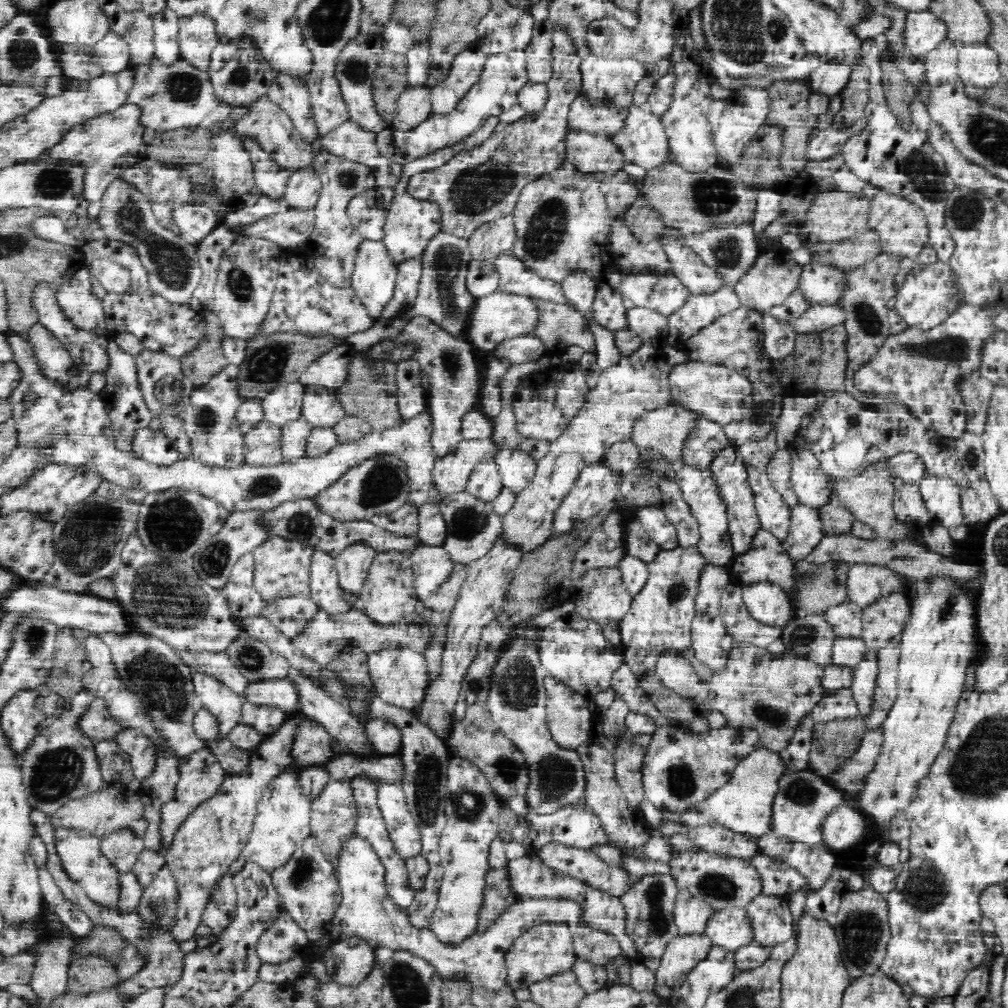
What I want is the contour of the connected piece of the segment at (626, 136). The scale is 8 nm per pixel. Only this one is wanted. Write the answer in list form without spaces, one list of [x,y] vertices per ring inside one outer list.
[[[646,103],[640,107],[631,105],[627,110],[625,119],[622,121],[621,127],[607,137],[624,155],[626,162],[634,162],[646,170],[662,164],[670,156],[667,134],[661,117],[655,115]]]

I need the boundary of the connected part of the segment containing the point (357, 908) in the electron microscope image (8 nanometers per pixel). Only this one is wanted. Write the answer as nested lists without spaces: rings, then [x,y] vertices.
[[[356,832],[342,840],[342,848],[336,857],[337,877],[342,893],[342,902],[335,918],[333,919],[329,937],[335,942],[348,937],[362,937],[370,945],[390,948],[393,951],[407,950],[416,956],[427,960],[440,974],[444,982],[451,979],[460,978],[465,980],[469,986],[483,988],[488,992],[500,992],[507,984],[507,970],[505,969],[505,954],[511,944],[526,930],[533,926],[539,926],[545,922],[564,923],[570,928],[575,928],[580,924],[579,909],[569,900],[550,900],[550,899],[528,899],[517,900],[504,914],[492,924],[488,929],[481,933],[468,935],[464,940],[457,943],[444,943],[430,929],[414,929],[408,921],[407,911],[400,911],[398,906],[391,908],[384,888],[384,867],[380,863],[379,857],[374,853],[373,847],[360,837]]]

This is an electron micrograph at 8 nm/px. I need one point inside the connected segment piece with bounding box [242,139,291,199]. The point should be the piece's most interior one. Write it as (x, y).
(271, 178)

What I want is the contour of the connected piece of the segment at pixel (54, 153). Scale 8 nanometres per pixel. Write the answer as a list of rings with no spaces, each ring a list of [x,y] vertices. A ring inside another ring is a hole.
[[[124,105],[118,110],[105,112],[82,124],[70,127],[64,136],[48,147],[38,159],[69,160],[84,169],[83,193],[89,202],[101,200],[104,191],[120,173],[146,159],[146,144],[142,139],[144,128],[137,121],[139,110],[134,105]]]

